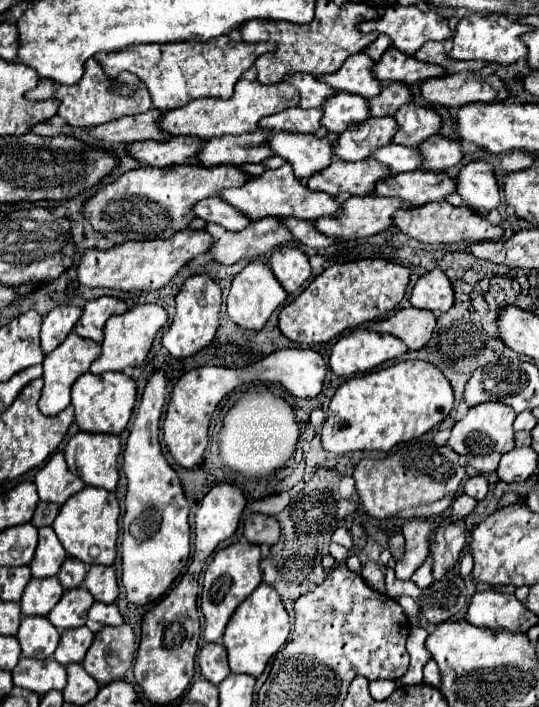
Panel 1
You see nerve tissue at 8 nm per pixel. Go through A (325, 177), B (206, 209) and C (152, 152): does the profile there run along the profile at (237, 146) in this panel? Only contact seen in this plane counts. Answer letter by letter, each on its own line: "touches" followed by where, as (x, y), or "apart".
A: apart
B: apart
C: touches (199, 148)

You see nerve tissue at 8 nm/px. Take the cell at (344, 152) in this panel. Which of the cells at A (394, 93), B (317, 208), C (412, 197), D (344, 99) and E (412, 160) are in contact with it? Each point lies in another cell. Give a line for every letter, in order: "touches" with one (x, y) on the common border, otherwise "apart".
A: touches (381, 117)
B: apart
C: apart
D: touches (351, 124)
E: touches (380, 147)

